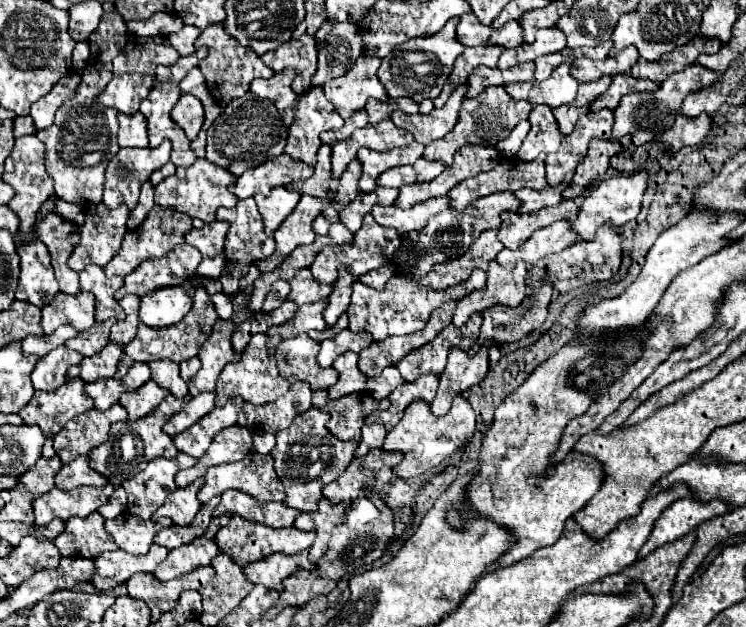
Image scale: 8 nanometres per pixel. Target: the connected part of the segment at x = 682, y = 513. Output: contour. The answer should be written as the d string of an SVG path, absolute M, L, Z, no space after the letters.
M679 499L671 507L663 511L663 515L655 521L655 527L643 545L639 557L649 555L653 549L671 543L675 539L681 539L689 531L697 529L699 523L715 517L715 515L725 515L729 511L727 503L695 503L695 499Z

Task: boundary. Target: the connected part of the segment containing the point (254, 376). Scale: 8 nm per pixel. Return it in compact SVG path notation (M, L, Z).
M259 333L259 335L253 335L251 343L245 347L243 355L241 355L241 361L233 363L233 365L227 365L221 375L219 375L219 383L217 383L217 389L215 389L215 406L223 406L231 395L239 395L243 397L245 401L253 403L253 405L265 405L265 403L271 403L275 399L279 399L287 389L289 389L289 383L285 383L285 379L279 375L279 369L277 369L277 363L275 363L275 349L279 345L279 337L269 337L265 333Z

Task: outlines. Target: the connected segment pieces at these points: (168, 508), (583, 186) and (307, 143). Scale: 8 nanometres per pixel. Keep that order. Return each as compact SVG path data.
M191 483L189 487L183 487L183 489L175 489L165 499L165 503L153 513L151 519L159 521L161 517L169 517L175 525L189 525L195 519L197 511L201 509L197 491L199 491L197 483Z
M623 137L617 141L591 141L587 155L583 157L583 161L579 161L569 187L563 191L563 199L577 199L579 195L583 195L599 177L607 173L609 159L617 153L623 153L629 145L631 137Z
M311 89L299 97L295 123L289 129L285 153L307 165L317 163L317 149L321 147L319 133L343 127L343 119L325 99L323 89Z

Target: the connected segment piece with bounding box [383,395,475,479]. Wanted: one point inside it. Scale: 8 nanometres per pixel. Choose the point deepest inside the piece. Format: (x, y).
(424, 440)

